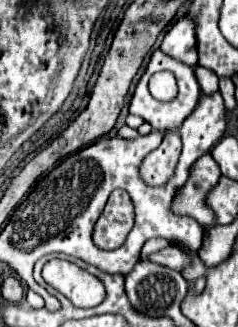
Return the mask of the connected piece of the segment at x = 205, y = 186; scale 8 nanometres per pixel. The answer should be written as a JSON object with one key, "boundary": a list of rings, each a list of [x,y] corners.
{"boundary":[[[207,153],[203,155],[193,167],[191,167],[191,177],[185,183],[185,187],[179,191],[175,197],[171,209],[178,215],[193,217],[199,222],[203,229],[211,229],[217,225],[215,213],[211,207],[207,207],[205,199],[209,191],[219,183],[221,179],[221,169],[217,161]]]}

